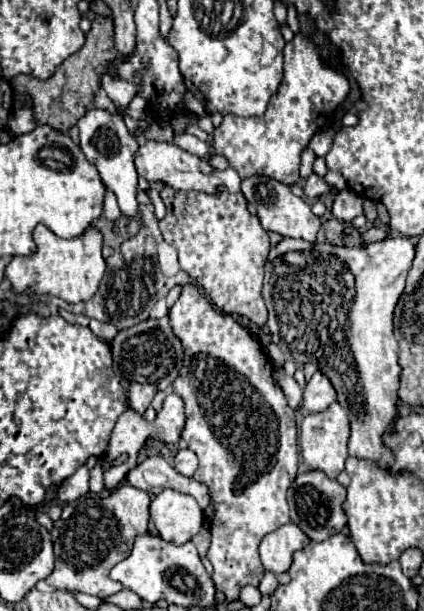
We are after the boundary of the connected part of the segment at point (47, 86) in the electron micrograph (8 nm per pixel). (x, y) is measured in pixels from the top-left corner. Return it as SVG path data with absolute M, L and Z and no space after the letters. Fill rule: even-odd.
M97 17L91 25L91 31L87 33L85 45L75 55L65 59L49 79L39 81L29 77L27 93L31 95L33 101L35 121L51 123L51 127L59 127L59 131L67 131L91 109L105 109L113 113L115 105L101 89L101 75L115 61L115 57L117 57L117 49L113 43L113 19Z

